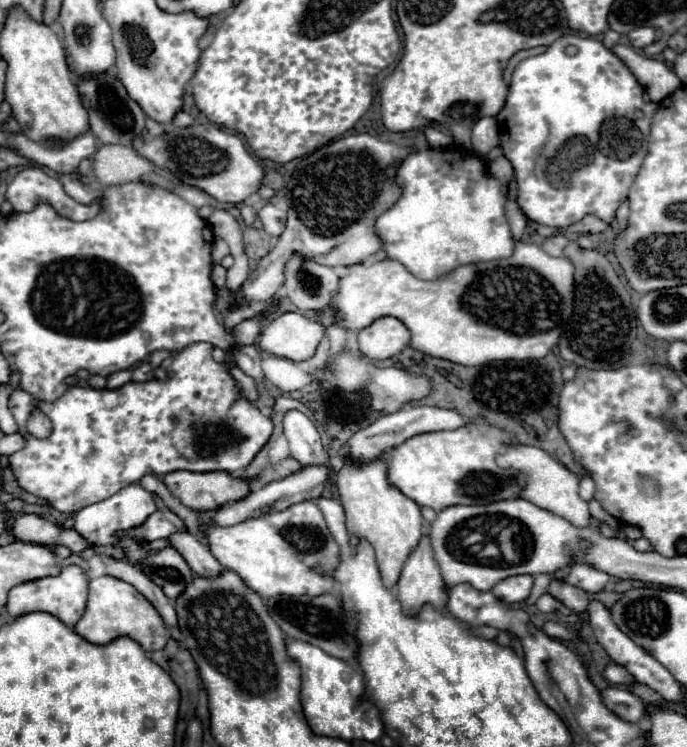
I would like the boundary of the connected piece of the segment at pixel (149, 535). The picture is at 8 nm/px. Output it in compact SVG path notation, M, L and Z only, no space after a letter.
M155 511L151 513L141 525L131 527L127 531L119 531L119 537L133 537L133 539L143 539L143 541L153 541L153 539L163 539L175 531L185 531L183 521L171 513L171 511Z

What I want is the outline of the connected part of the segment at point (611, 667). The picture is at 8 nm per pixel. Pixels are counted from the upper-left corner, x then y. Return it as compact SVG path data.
M609 663L609 665L605 667L603 675L605 675L605 679L607 679L609 683L613 683L613 685L635 685L635 683L637 683L635 677L633 677L623 665L619 665L619 663Z

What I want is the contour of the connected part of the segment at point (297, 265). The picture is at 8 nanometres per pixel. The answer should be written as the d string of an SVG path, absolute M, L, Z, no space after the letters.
M295 253L285 265L285 295L297 309L321 311L329 307L339 277L331 267L319 265Z

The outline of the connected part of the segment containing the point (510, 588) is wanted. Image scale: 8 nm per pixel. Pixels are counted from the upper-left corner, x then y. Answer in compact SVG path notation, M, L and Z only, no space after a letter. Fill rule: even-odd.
M515 575L511 579L503 579L493 587L493 595L497 599L503 599L505 603L523 603L533 587L531 575Z

